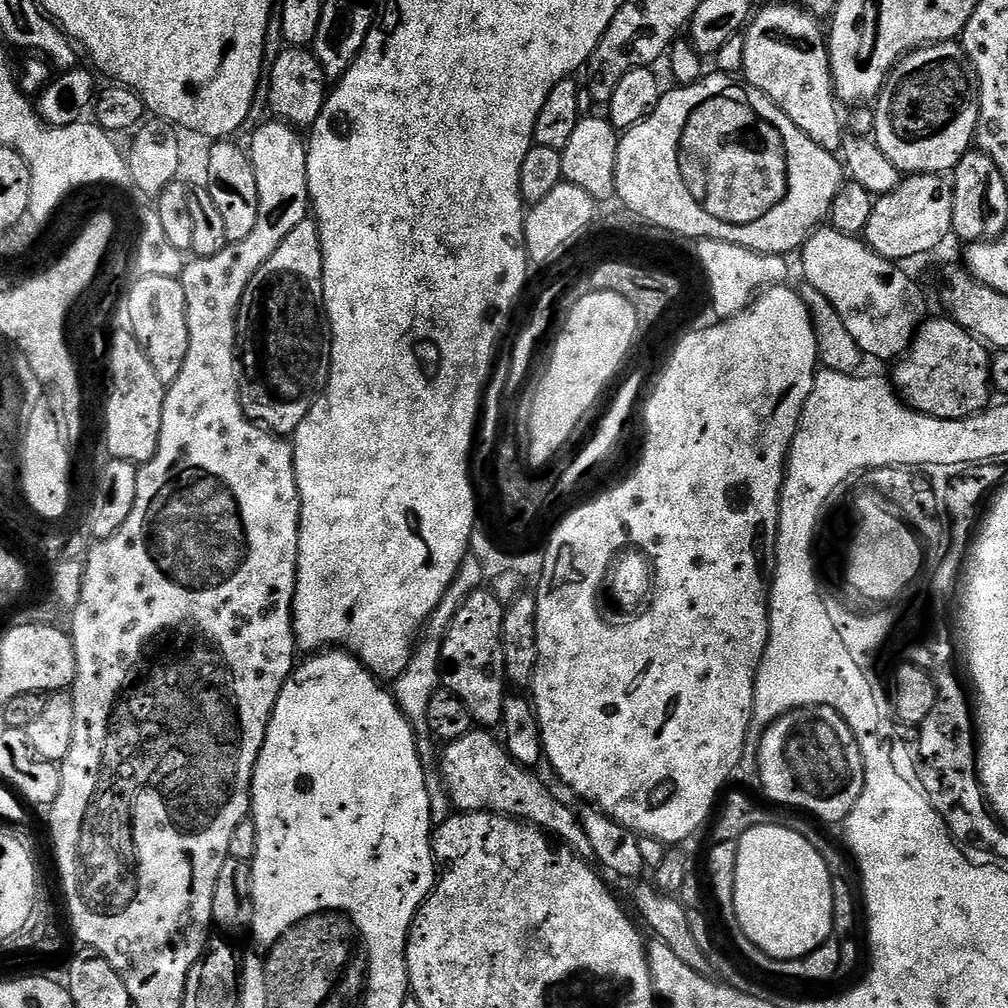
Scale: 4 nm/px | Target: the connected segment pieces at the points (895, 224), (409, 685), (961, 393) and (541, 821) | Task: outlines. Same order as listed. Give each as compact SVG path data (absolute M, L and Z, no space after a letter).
M909 175L892 192L879 197L870 210L870 222L862 233L869 248L887 260L900 261L914 254L935 253L952 230L952 194L939 175Z
M470 554L462 562L458 574L454 574L454 582L450 582L446 594L442 594L442 602L438 602L436 609L425 620L418 637L418 643L412 649L412 657L406 666L406 670L402 670L402 674L394 681L396 705L404 711L404 715L409 720L413 722L423 721L426 710L430 707L430 698L434 698L434 694L442 687L440 675L442 646L446 634L454 622L454 614L458 614L458 610L462 610L462 602L466 602L466 598L470 598L472 592L483 589L485 584L486 579L478 564L478 559Z
M951 318L943 319L925 319L924 323L916 329L916 334L912 337L912 345L899 360L895 361L896 380L894 379L894 387L900 399L913 412L921 412L943 420L965 420L968 416L977 416L979 412L985 411L990 404L988 399L994 396L992 356L989 349L971 332L964 329L961 324Z
M473 730L462 738L449 740L443 745L444 753L440 756L438 772L453 809L460 812L498 812L501 816L511 816L563 842L577 856L591 857L590 838L586 838L580 816L572 813L574 811L571 807L558 802L539 780L537 773L518 763L508 753L507 747L492 735L488 730Z

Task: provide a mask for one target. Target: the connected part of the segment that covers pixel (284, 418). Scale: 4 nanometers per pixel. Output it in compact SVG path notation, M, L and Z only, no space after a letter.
M309 218L303 220L298 226L294 226L294 230L290 230L290 234L286 234L286 239L282 242L282 246L278 246L278 250L274 250L274 254L270 254L270 258L266 258L266 262L258 270L258 274L254 274L254 278L250 278L240 303L238 348L242 353L240 405L248 419L256 421L257 424L267 428L273 434L295 433L298 425L311 410L313 402L323 393L324 386L328 382L328 371L332 361L332 341L324 315L324 259L322 258L322 242L320 241L320 228L316 225L315 219Z

